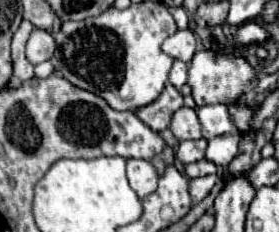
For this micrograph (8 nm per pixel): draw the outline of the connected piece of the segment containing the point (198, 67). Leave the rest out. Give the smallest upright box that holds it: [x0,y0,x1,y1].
[188,50,256,132]

